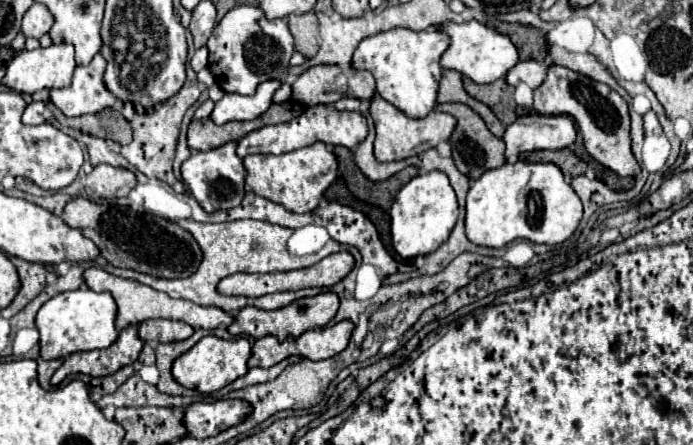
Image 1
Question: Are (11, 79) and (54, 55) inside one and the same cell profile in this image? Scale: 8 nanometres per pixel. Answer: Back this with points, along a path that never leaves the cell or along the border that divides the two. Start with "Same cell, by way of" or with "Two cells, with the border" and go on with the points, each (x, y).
Same cell, by way of (11, 78)

